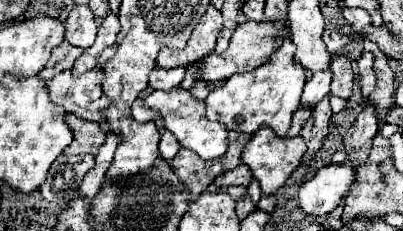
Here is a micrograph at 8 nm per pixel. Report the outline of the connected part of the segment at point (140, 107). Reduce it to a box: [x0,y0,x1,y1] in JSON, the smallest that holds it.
[132,98,152,122]

